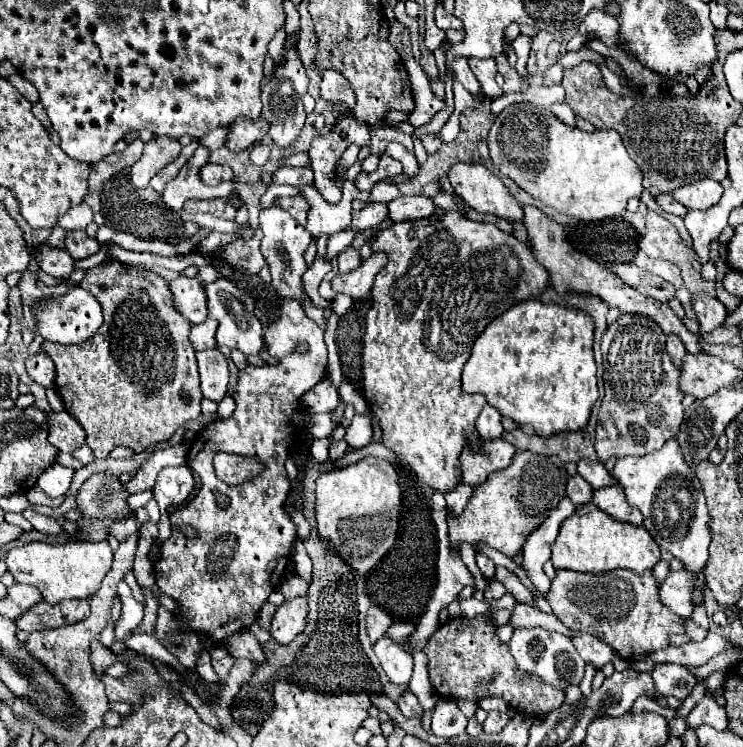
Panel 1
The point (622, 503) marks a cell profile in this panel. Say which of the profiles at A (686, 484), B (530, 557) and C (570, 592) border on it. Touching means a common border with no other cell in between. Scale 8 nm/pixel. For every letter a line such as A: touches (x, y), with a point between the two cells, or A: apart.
A: touches (632, 504)
B: apart
C: apart

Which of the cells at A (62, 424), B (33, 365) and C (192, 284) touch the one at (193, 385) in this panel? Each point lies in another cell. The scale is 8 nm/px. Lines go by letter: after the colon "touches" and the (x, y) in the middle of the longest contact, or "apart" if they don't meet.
A: touches (79, 424)
B: touches (53, 364)
C: touches (177, 307)

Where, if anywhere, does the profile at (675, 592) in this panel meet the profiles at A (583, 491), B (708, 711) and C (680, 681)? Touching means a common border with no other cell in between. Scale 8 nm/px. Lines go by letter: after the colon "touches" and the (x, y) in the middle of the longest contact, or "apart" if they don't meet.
A: apart
B: apart
C: apart

